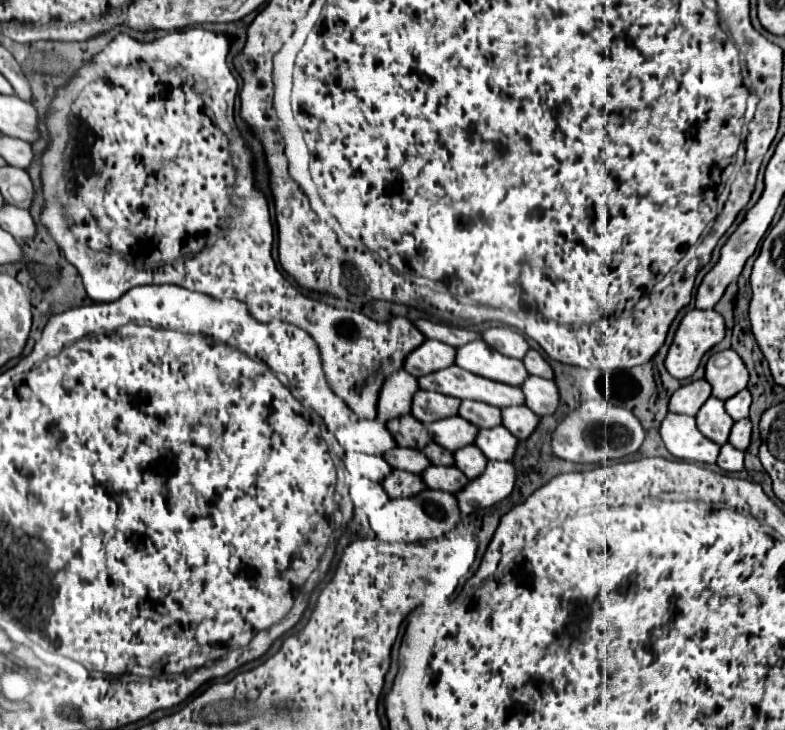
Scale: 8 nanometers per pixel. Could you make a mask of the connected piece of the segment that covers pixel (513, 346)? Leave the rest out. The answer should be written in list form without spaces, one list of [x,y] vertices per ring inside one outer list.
[[[508,326],[488,328],[488,330],[482,334],[482,338],[484,338],[484,342],[486,342],[488,346],[492,346],[494,350],[498,350],[500,354],[510,356],[510,358],[522,360],[522,356],[530,350],[526,338],[524,338],[520,332],[508,328]]]

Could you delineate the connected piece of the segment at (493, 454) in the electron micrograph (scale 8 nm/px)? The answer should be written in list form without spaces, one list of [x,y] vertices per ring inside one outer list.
[[[504,426],[480,430],[476,438],[476,446],[484,452],[488,460],[512,460],[512,452],[516,452],[518,438],[514,438]]]

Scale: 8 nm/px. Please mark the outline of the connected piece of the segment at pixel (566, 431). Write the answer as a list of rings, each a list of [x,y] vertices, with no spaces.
[[[586,400],[576,410],[572,410],[552,434],[552,450],[558,458],[596,464],[606,460],[618,460],[634,454],[644,442],[644,428],[640,420],[626,408],[612,406],[606,400]]]

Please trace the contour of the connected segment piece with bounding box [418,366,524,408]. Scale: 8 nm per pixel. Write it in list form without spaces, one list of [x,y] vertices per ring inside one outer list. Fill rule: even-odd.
[[[450,366],[432,374],[426,374],[418,378],[422,390],[432,390],[440,394],[448,394],[460,400],[480,400],[484,404],[492,404],[496,408],[508,408],[508,406],[522,406],[524,394],[520,388],[486,380],[482,376],[476,376],[468,370],[462,370],[460,366]]]

